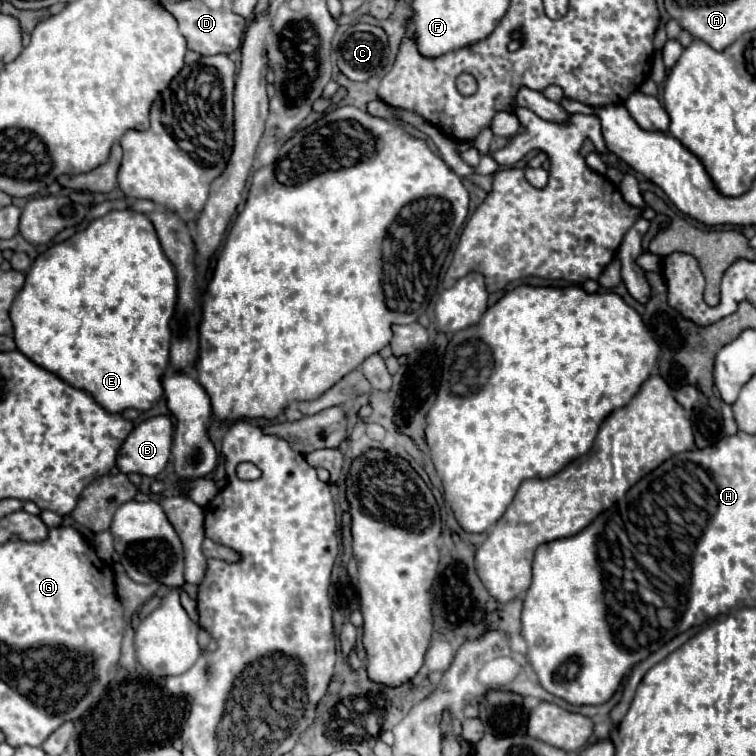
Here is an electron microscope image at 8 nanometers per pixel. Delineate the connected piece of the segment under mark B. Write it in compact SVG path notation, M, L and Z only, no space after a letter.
M154 416L140 422L118 450L120 472L156 476L168 464L172 450L172 422L168 416Z

